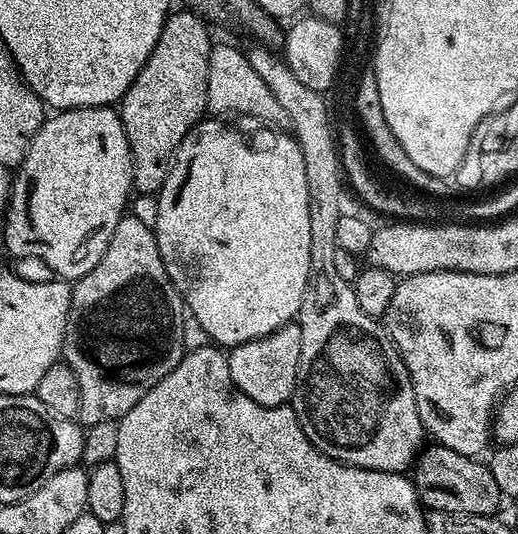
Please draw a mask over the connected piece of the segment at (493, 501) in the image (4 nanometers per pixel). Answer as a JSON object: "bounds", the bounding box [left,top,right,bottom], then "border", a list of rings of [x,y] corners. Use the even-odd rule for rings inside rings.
{"bounds":[413,445,501,516],"border":[[[428,445],[418,455],[413,466],[415,490],[419,493],[420,498],[418,501],[424,507],[427,505],[428,511],[465,512],[477,516],[494,515],[495,509],[498,508],[499,501],[501,501],[501,495],[497,488],[497,480],[493,480],[490,465],[483,463],[482,466],[478,457],[458,454],[457,451],[448,446],[431,445],[431,447]]]}

